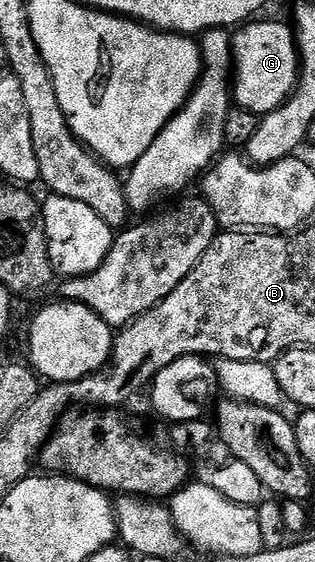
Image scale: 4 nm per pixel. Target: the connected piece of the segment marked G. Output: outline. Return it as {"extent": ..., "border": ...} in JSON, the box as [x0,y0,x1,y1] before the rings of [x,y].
{"extent":[231,19,299,115],"border":[[[253,19],[242,24],[231,39],[233,67],[231,97],[236,108],[264,115],[275,111],[297,88],[299,58],[295,33],[281,21]]]}

